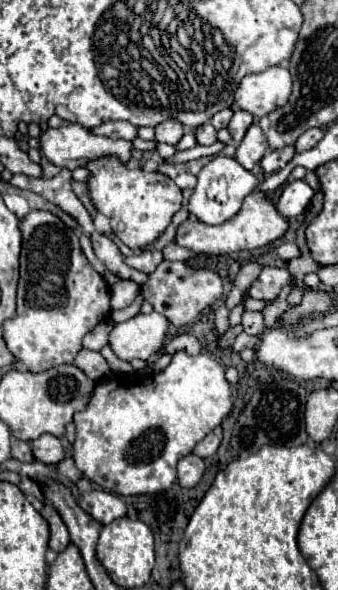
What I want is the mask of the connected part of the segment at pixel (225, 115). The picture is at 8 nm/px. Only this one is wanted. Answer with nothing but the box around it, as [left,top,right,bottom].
[212,109,232,129]

